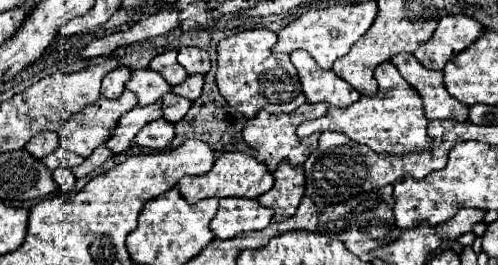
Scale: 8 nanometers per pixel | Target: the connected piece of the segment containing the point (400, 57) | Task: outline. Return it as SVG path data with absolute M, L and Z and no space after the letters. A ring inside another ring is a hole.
M397 53L391 57L391 63L399 69L399 73L415 87L423 99L425 115L429 119L455 119L467 121L467 105L455 101L445 85L443 71L431 71L423 67L411 53Z

